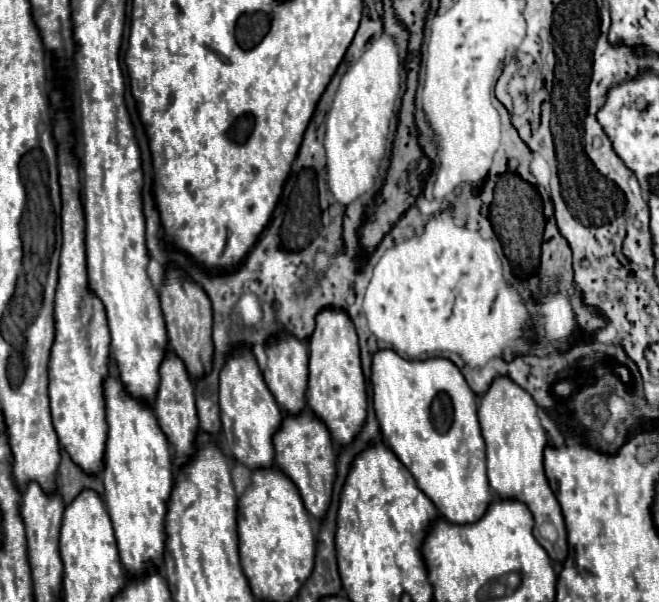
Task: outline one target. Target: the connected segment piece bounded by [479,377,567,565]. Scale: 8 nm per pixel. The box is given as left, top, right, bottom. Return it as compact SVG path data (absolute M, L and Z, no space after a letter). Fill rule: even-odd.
M495 377L489 389L479 397L479 423L481 423L481 435L485 439L485 449L487 449L487 477L491 489L497 493L497 497L511 497L511 499L521 499L525 503L535 519L533 533L537 541L543 545L543 549L549 553L549 557L555 563L563 563L567 557L567 533L565 533L565 523L561 515L561 507L557 503L557 497L553 495L549 481L543 471L543 449L551 443L549 433L541 427L541 421L537 417L537 405L533 397L521 389L517 383L513 383L509 377Z

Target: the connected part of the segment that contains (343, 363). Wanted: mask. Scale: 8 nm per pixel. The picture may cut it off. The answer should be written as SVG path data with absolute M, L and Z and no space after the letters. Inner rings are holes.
M325 307L325 311L317 315L315 331L309 337L309 383L305 397L307 407L327 425L339 445L351 443L365 423L365 377L361 371L357 333L347 311L333 311L333 307Z

